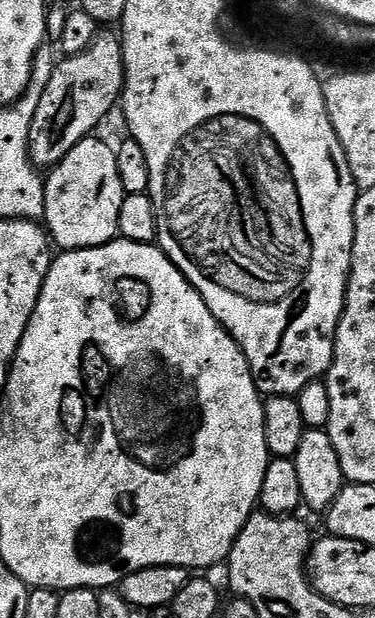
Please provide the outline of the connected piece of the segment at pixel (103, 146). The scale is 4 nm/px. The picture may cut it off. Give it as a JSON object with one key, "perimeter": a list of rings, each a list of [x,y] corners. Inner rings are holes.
{"perimeter":[[[99,137],[81,139],[67,155],[45,176],[46,214],[44,226],[55,248],[79,251],[113,243],[118,235],[120,205],[126,200],[124,185],[120,185],[120,171],[116,169],[116,150]]]}

